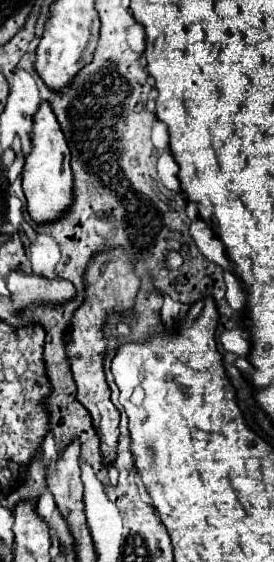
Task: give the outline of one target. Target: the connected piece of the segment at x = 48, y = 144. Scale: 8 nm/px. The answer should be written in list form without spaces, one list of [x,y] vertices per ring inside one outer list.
[[[41,101],[35,117],[33,117],[33,129],[31,129],[31,153],[25,157],[23,165],[23,193],[27,197],[27,211],[35,223],[47,223],[59,219],[63,211],[67,211],[69,201],[73,201],[71,187],[73,187],[73,175],[69,165],[69,147],[65,141],[65,135],[57,123],[57,117],[47,101]]]

